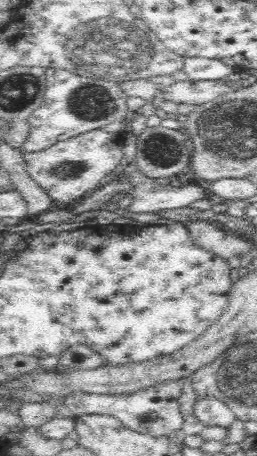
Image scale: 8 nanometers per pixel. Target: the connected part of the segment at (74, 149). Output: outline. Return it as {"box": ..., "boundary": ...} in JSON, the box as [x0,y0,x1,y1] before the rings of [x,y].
{"box":[23,130,124,205],"boundary":[[[100,130],[87,131],[39,151],[26,152],[23,154],[25,172],[47,193],[51,202],[72,205],[97,190],[103,176],[119,166],[124,157],[122,143],[123,135]]]}

